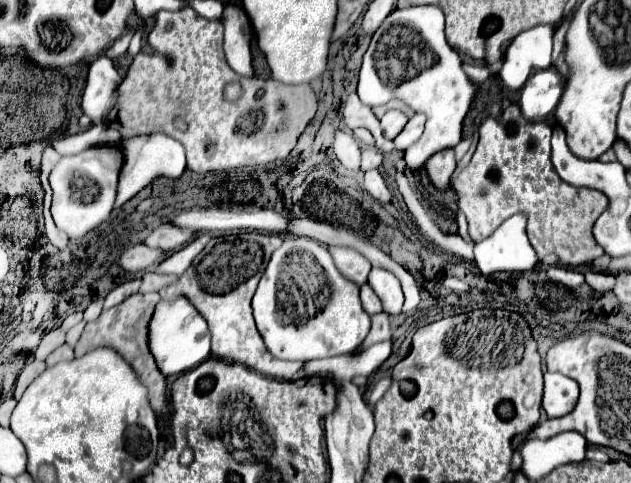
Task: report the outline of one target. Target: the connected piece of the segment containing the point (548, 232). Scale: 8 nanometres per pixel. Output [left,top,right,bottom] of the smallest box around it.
[451,105,607,267]

